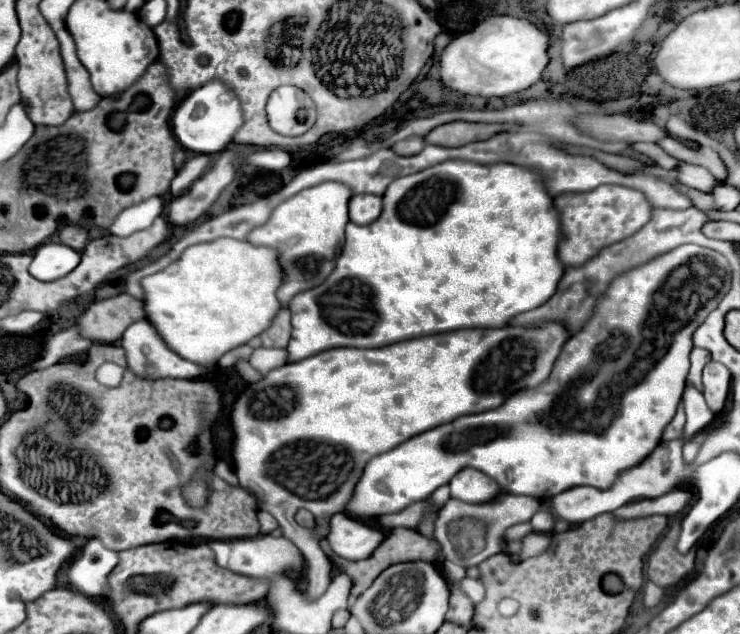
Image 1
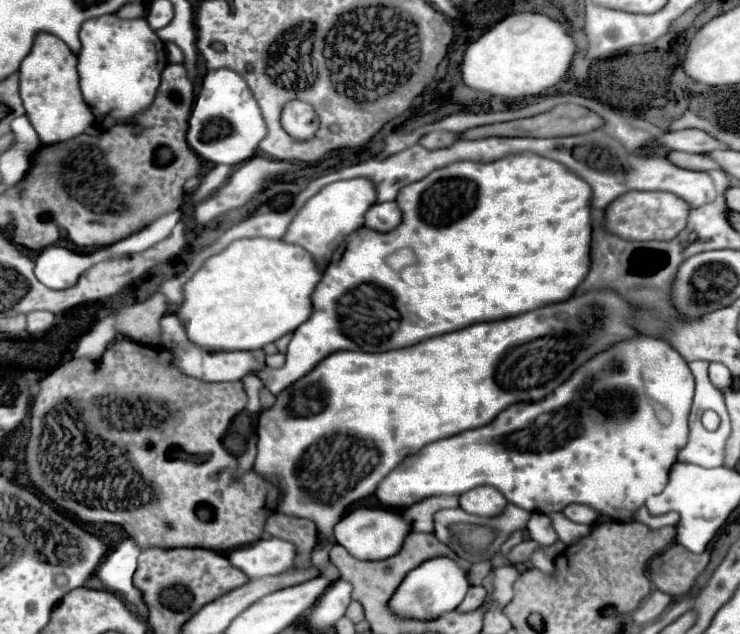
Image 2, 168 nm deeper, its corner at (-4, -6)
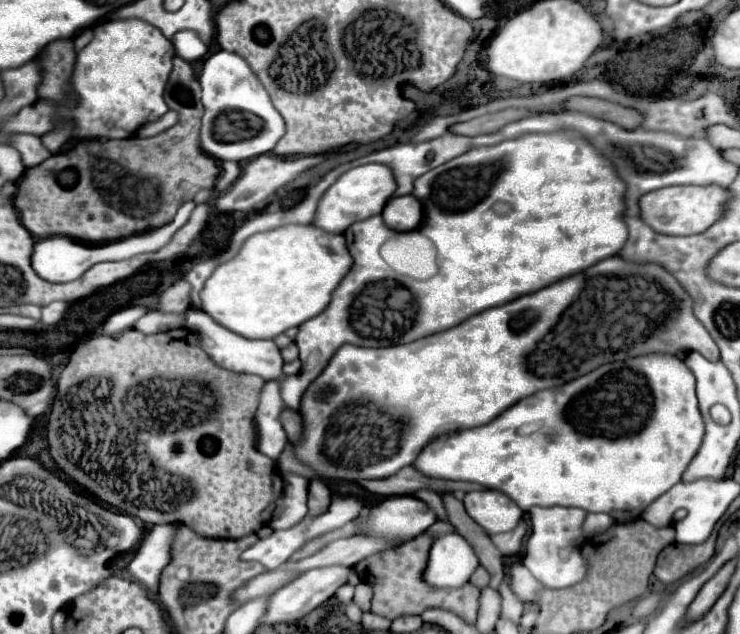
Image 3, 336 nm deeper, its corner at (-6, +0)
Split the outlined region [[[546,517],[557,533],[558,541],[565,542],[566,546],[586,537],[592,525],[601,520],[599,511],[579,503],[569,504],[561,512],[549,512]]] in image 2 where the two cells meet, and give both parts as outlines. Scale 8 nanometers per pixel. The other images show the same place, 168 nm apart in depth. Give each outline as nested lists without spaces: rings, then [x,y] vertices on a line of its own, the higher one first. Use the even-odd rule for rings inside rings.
[[[574,503],[562,510],[563,515],[572,522],[585,525],[594,525],[601,520],[599,511],[595,511],[589,505]]]
[[[549,512],[546,515],[554,532],[557,533],[558,541],[565,542],[566,546],[578,542],[590,533],[592,525],[578,524],[567,519],[563,512]]]

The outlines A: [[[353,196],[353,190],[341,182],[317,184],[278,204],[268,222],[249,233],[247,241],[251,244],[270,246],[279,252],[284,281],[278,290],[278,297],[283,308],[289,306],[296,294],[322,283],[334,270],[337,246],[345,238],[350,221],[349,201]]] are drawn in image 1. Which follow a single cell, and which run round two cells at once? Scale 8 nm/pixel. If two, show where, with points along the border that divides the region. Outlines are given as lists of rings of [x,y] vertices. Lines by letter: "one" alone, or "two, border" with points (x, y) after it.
A: one

